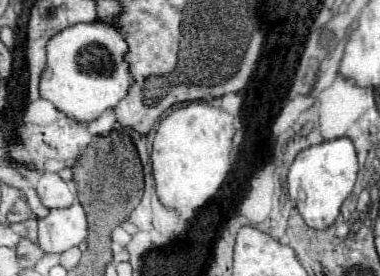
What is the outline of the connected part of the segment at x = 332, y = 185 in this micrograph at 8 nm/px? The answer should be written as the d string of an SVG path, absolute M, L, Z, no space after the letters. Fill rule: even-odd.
M349 138L327 140L311 148L305 148L297 154L295 162L289 168L287 186L289 186L289 196L295 200L295 206L301 212L307 226L323 230L335 222L341 204L353 192L357 170L359 170L357 152Z

